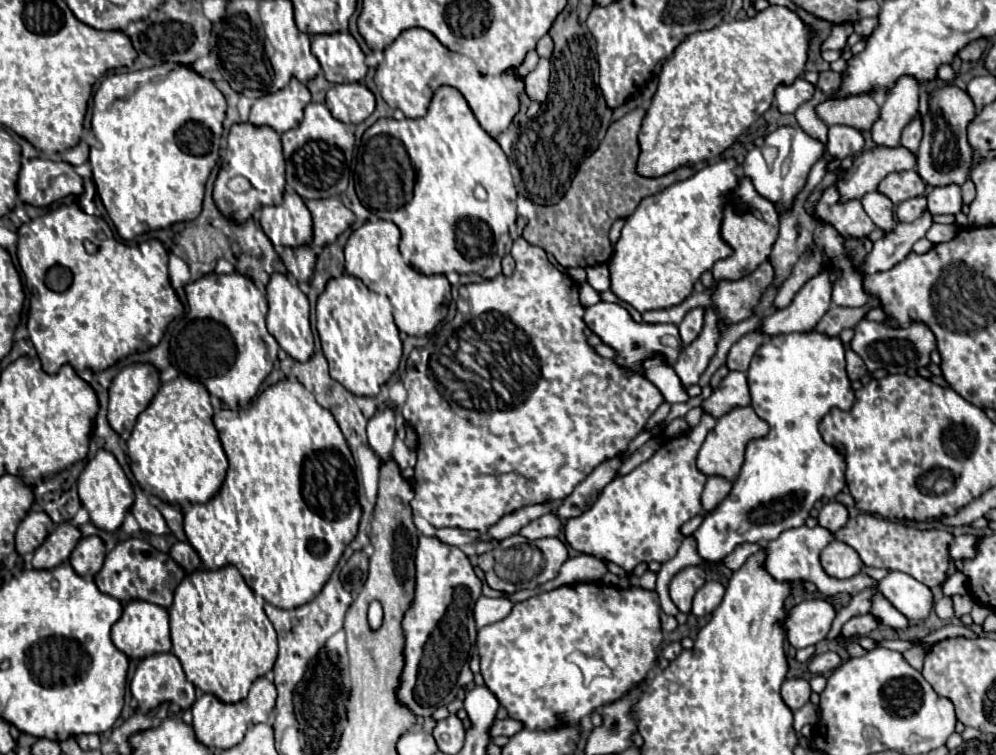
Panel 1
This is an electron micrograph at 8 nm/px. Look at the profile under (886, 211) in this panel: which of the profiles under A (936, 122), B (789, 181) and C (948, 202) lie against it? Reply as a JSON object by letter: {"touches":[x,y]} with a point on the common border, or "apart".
{"A":"apart","B":"apart","C":"apart"}

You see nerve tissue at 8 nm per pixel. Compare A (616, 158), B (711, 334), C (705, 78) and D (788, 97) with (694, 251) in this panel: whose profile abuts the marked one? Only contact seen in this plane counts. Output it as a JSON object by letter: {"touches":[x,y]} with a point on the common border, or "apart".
{"A":{"touches":[639,202]},"B":"apart","C":{"touches":[709,162]},"D":"apart"}

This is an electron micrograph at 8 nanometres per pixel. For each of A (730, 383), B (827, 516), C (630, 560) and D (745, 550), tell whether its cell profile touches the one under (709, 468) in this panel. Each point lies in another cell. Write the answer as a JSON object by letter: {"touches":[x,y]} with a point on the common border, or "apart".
{"A":{"touches":[737,406]},"B":"apart","C":{"touches":[700,449]},"D":"apart"}

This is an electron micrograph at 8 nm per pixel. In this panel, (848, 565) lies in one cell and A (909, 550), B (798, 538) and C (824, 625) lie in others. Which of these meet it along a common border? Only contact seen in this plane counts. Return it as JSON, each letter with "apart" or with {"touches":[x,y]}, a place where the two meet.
{"A":{"touches":[852,548]},"B":{"touches":[826,572]},"C":"apart"}

